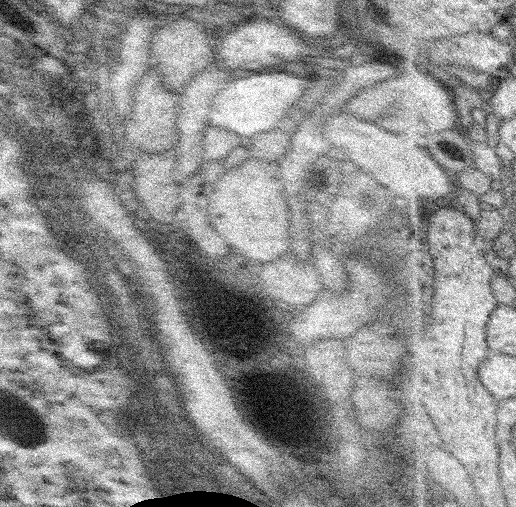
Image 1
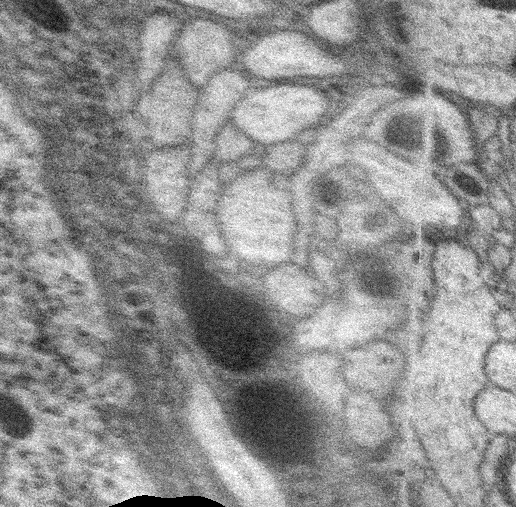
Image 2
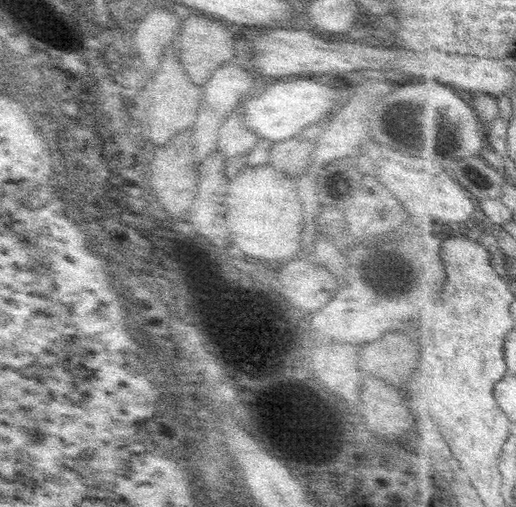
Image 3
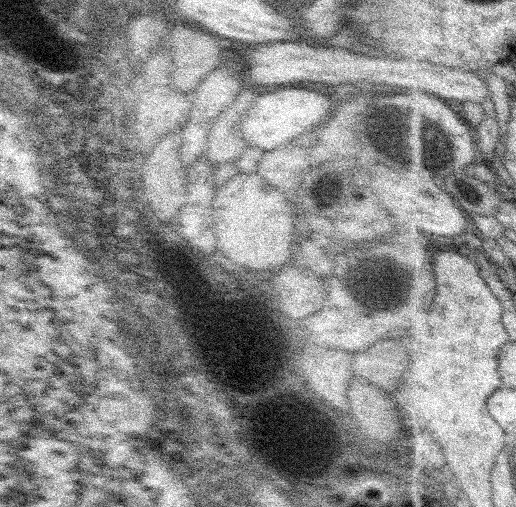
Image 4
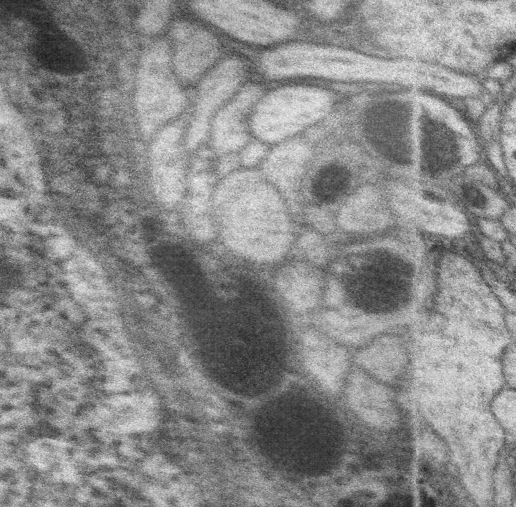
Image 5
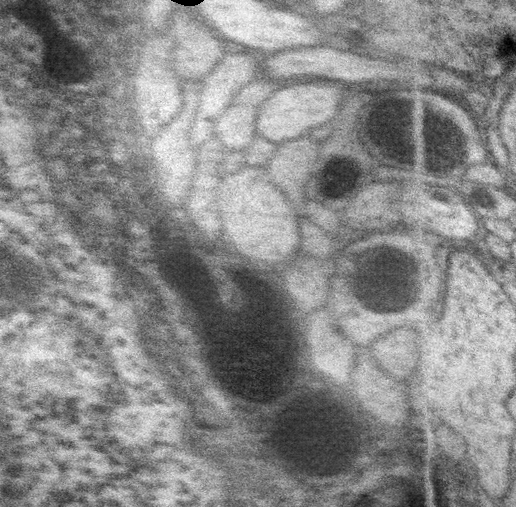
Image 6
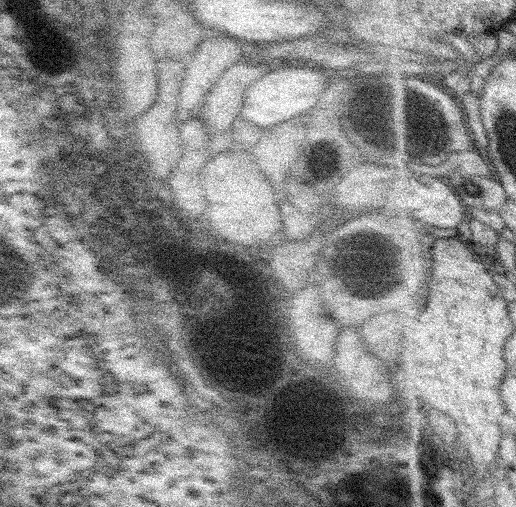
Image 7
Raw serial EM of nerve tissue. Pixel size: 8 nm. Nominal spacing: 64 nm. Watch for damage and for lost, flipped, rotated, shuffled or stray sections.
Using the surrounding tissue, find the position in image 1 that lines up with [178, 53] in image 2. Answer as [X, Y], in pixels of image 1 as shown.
[157, 49]

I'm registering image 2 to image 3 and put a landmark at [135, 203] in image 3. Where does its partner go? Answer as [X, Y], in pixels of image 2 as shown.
[130, 195]

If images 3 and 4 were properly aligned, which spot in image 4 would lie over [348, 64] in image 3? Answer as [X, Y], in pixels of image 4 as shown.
[334, 77]

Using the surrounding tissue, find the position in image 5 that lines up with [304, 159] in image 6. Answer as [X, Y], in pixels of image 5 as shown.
[301, 156]

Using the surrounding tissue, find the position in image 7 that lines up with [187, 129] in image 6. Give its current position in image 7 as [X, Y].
[168, 121]

